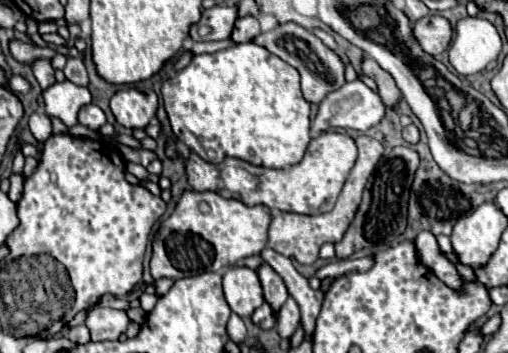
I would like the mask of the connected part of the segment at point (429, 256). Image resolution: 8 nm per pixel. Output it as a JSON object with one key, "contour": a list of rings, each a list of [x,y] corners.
{"contour":[[[421,231],[415,237],[415,243],[417,243],[421,263],[427,265],[443,283],[447,283],[453,289],[459,289],[463,281],[461,281],[455,265],[441,253],[435,235],[431,231]]]}

